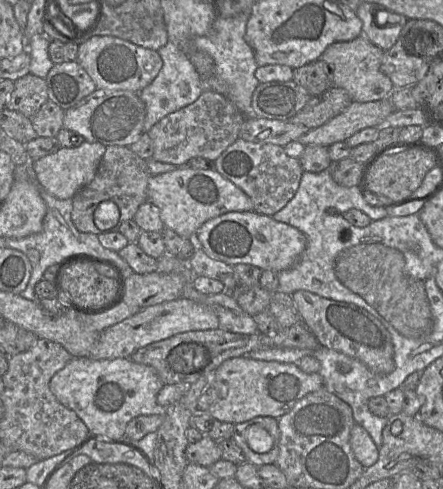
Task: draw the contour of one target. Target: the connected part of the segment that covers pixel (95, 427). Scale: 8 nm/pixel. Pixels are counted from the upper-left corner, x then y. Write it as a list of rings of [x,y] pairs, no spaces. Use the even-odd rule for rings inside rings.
[[[71,357],[49,382],[56,400],[75,412],[90,434],[102,434],[113,439],[125,437],[126,425],[133,418],[163,411],[157,403],[157,395],[163,386],[152,367],[136,363],[130,357],[101,360]]]

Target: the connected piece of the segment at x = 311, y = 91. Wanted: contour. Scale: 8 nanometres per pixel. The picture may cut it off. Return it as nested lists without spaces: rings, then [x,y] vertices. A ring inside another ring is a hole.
[[[320,59],[293,69],[292,81],[311,97],[323,94],[332,86],[331,72],[327,64]]]

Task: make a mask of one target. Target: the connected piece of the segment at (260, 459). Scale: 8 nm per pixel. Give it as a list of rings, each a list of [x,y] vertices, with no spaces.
[[[255,417],[235,424],[232,439],[242,449],[247,462],[256,467],[275,464],[280,441],[277,419]]]

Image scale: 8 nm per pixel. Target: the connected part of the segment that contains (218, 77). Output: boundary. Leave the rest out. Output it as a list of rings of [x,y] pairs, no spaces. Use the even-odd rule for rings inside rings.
[[[242,13],[231,18],[217,16],[211,26],[211,31],[200,37],[192,39],[192,49],[201,51],[214,61],[214,74],[208,81],[208,89],[225,96],[246,118],[256,118],[252,109],[252,95],[260,83],[255,77],[258,68],[254,53],[246,43],[244,36],[249,13]]]

